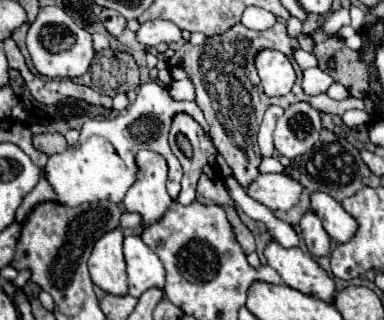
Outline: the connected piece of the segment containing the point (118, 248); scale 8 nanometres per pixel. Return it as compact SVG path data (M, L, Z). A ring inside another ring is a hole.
M119 228L105 232L95 242L89 258L89 274L93 284L97 284L101 290L115 296L127 294L123 232Z

